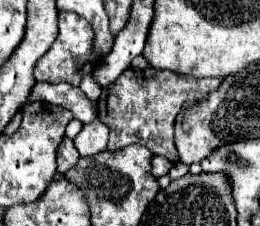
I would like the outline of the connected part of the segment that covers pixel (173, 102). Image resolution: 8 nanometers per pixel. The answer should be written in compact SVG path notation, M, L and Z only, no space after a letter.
M145 68L145 70L125 70L111 86L103 88L103 94L97 100L97 110L99 110L99 120L105 122L111 130L109 134L109 152L115 152L119 148L125 148L129 144L143 144L147 146L153 154L161 154L169 158L173 164L179 162L175 142L173 142L173 124L175 116L179 114L181 106L187 102L201 100L215 92L219 88L221 80L219 78L183 78L175 76L173 72L167 70L155 70L155 68Z

